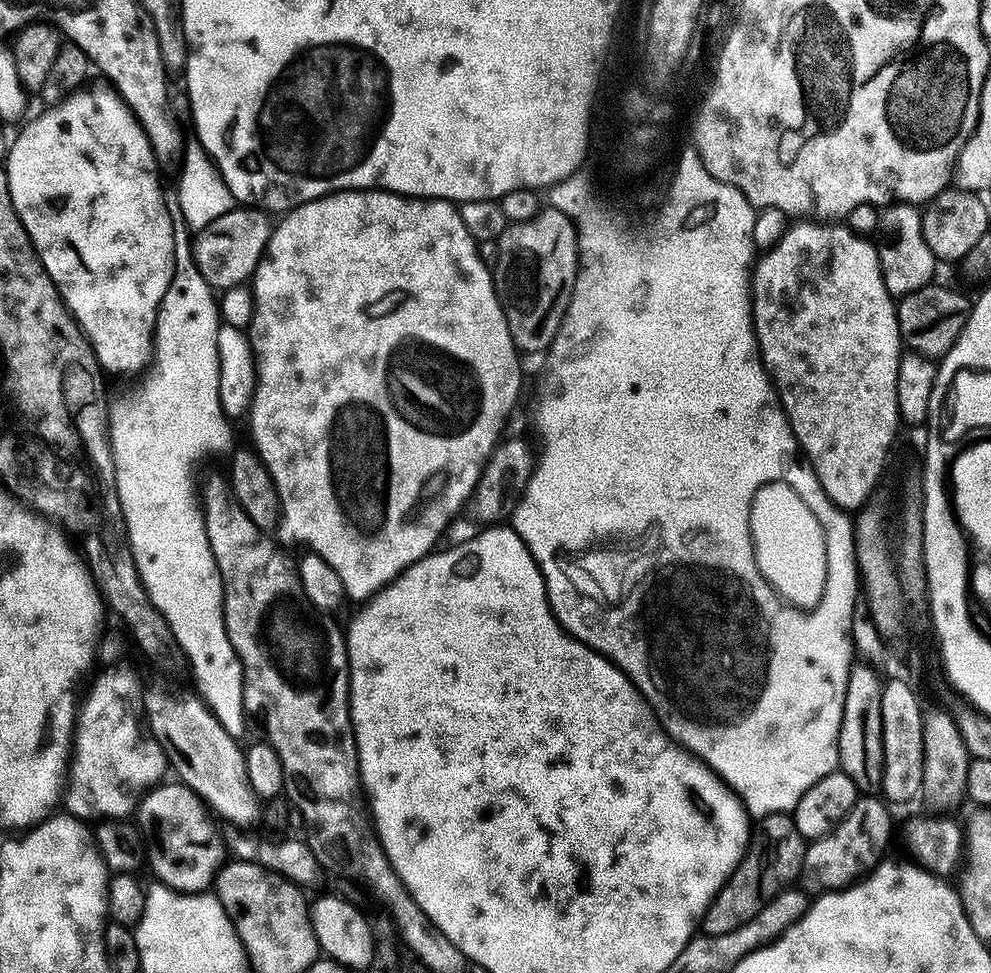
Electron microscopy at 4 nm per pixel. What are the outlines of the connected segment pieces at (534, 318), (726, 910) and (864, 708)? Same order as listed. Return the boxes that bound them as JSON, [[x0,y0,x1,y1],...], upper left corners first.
[[494,206,577,353],[702,812,806,936],[838,666,883,794]]

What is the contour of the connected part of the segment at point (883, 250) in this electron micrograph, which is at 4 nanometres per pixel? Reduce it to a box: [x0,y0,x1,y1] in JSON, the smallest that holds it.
[879,204,938,298]

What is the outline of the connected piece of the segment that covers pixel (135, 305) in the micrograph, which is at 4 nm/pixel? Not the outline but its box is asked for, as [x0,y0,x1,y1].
[8,87,176,373]

